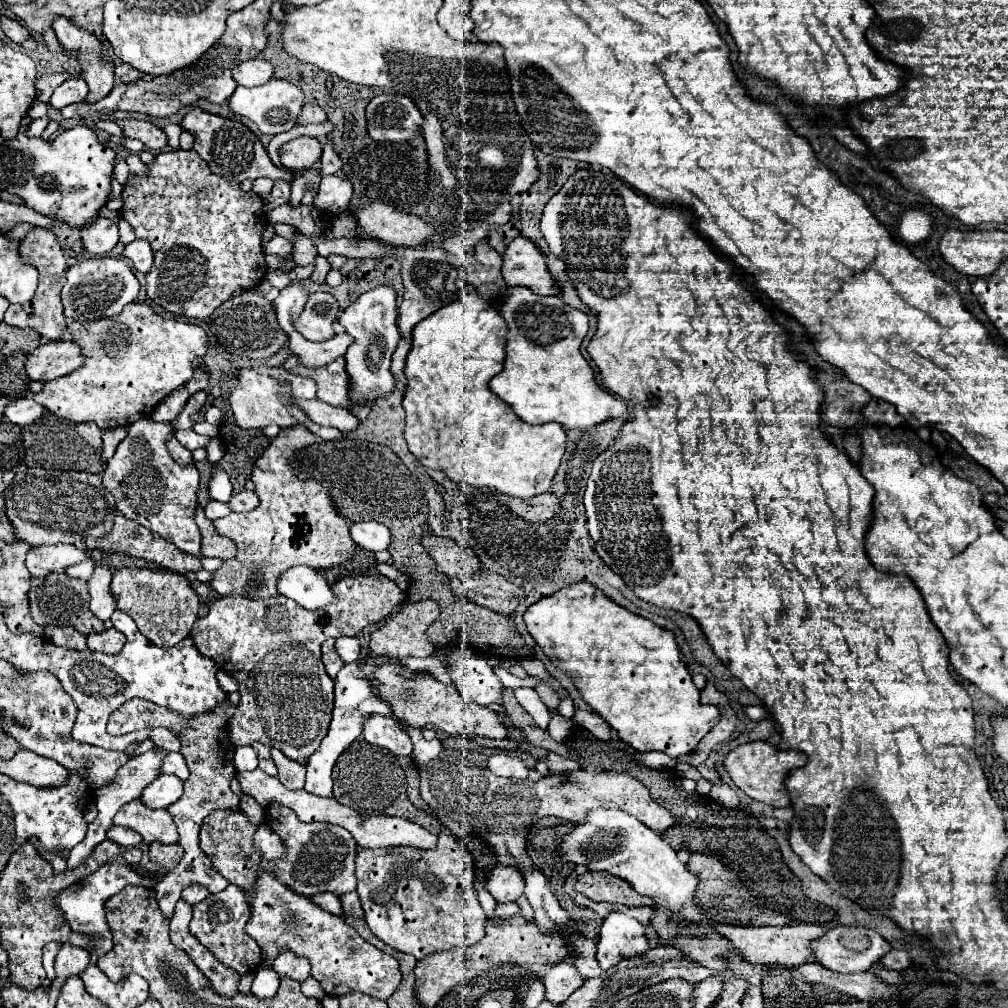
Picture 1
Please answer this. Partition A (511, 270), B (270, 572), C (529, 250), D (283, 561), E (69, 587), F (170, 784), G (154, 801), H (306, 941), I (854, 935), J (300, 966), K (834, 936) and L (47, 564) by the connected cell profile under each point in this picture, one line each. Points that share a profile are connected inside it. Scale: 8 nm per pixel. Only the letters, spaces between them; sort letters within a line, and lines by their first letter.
A C
B D
E
F G
H
I K
J
L

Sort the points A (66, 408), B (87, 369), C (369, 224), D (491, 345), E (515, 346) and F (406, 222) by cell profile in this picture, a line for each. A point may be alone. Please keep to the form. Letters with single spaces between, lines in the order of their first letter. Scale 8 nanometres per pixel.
A B
C F
D
E

